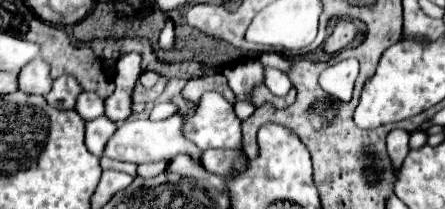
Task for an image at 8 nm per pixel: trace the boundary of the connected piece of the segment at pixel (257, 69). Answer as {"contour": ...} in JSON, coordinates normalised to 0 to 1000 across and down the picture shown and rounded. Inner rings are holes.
{"contour":[[[539,292],[526,321],[503,330],[503,364],[530,459],[528,541],[542,569],[562,560],[571,541],[562,455],[575,407],[593,397],[593,311],[584,292]]]}

